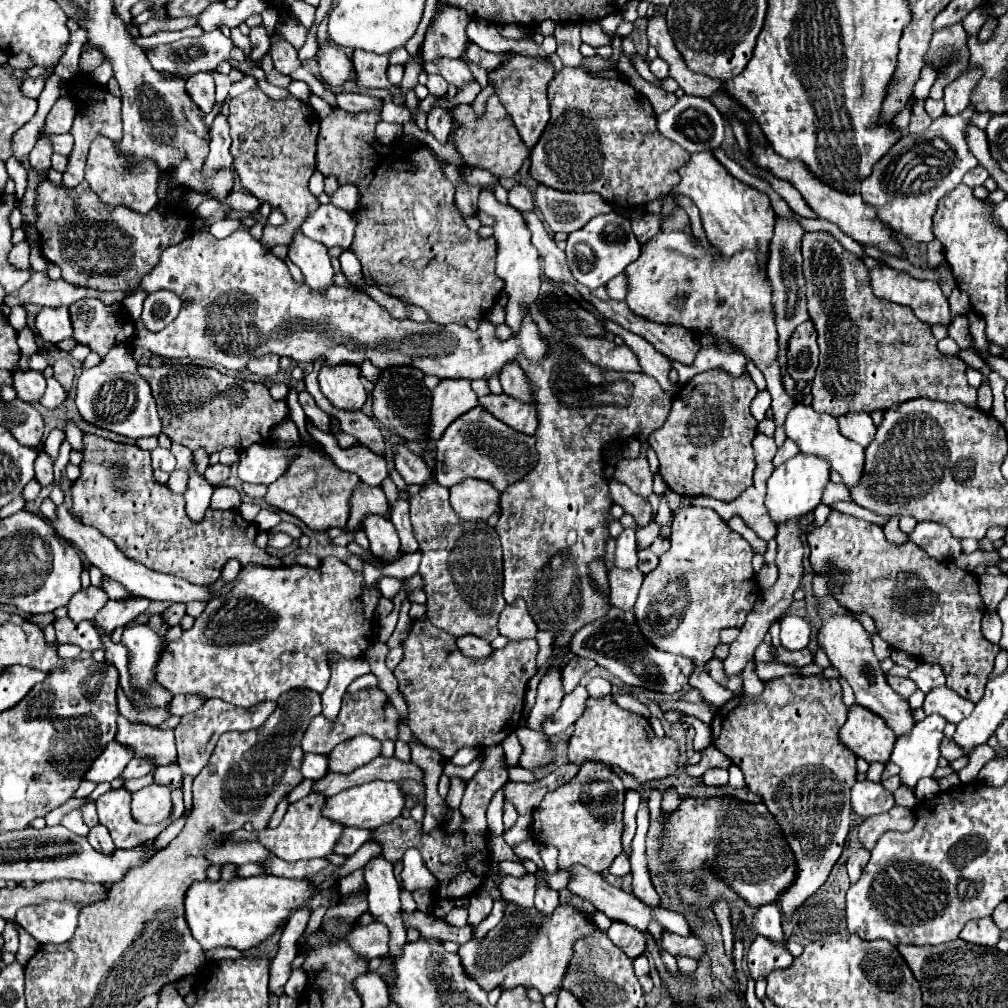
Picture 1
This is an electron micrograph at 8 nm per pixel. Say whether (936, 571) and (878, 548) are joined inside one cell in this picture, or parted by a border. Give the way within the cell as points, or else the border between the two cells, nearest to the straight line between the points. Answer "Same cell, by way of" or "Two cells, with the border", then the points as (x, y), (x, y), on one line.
Same cell, by way of (912, 567)

